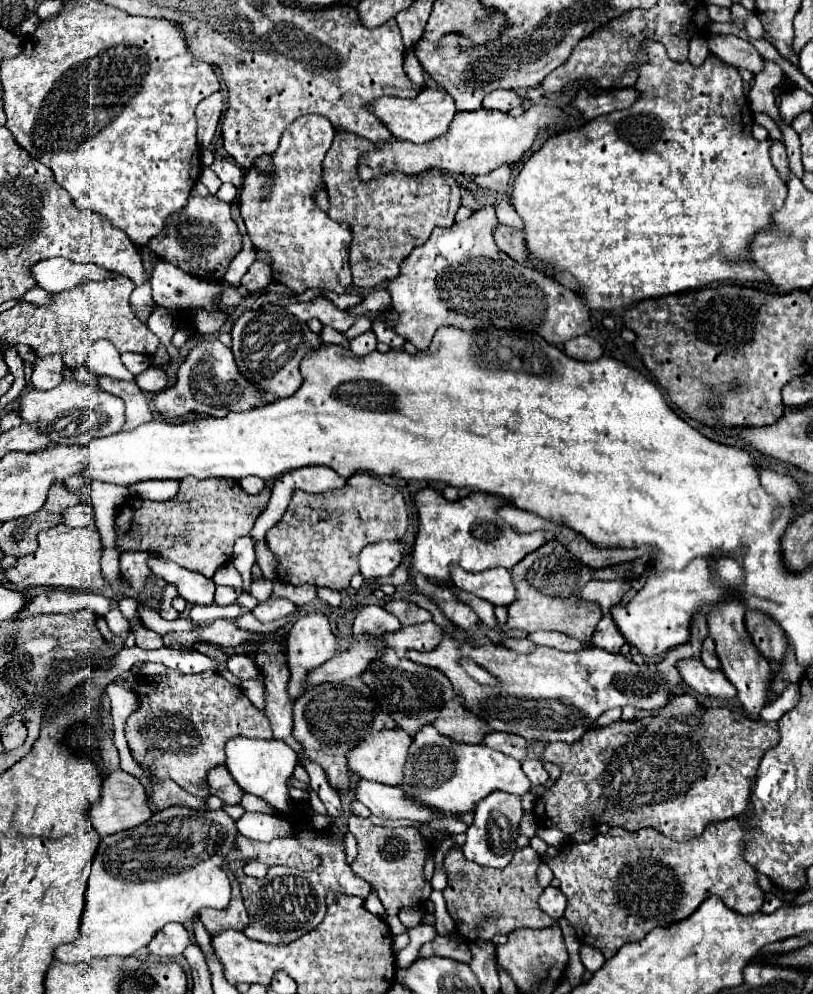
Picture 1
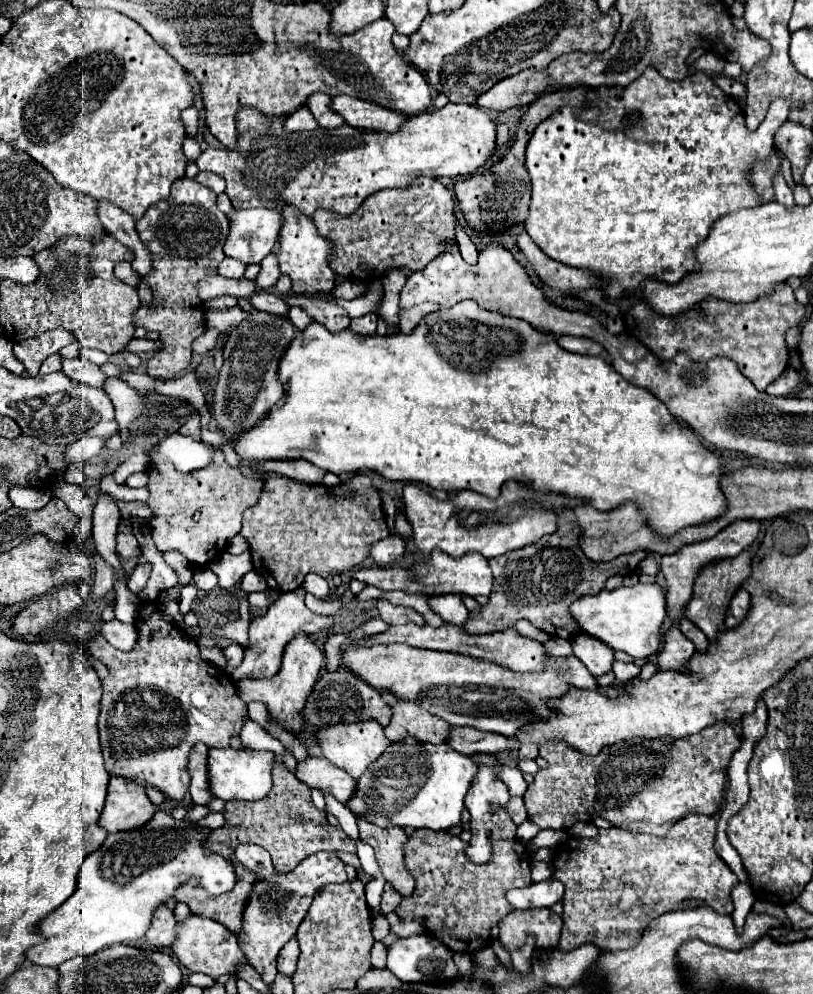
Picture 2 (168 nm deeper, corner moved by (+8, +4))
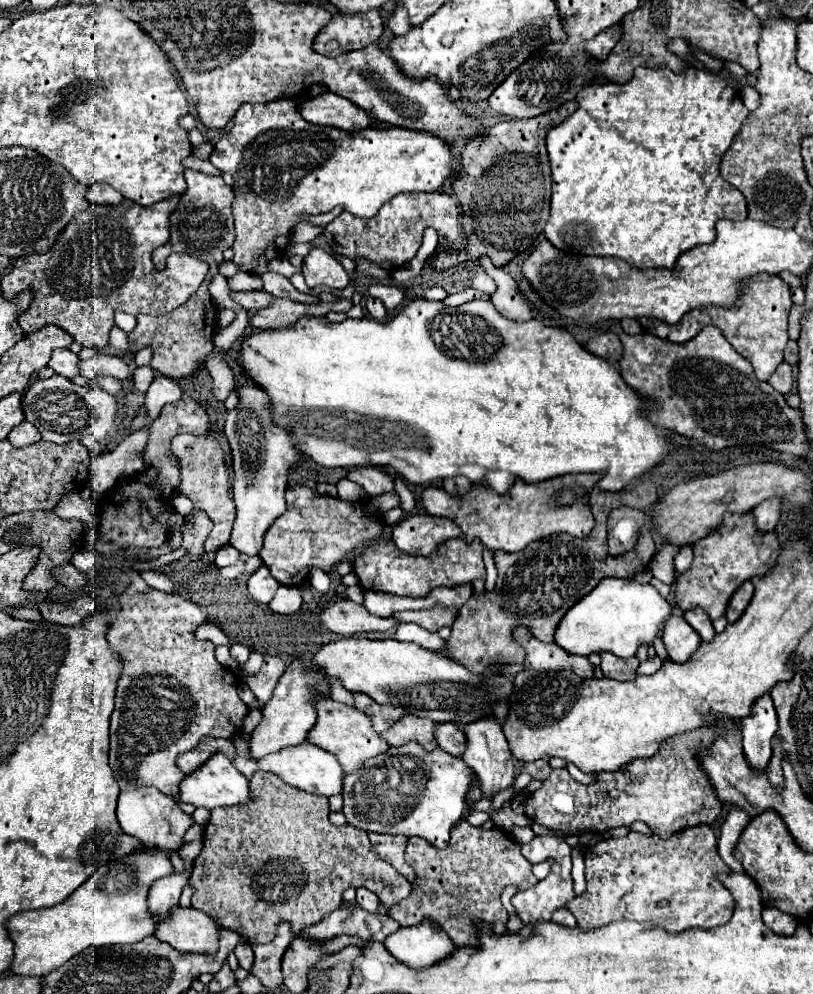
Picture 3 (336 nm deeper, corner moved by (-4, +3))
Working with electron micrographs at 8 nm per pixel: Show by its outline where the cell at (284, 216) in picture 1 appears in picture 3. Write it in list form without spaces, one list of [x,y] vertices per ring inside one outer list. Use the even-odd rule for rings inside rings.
[[[314,245],[304,257],[302,275],[310,289],[318,285],[326,285],[330,289],[344,289],[350,283],[350,277],[344,267],[320,245]]]

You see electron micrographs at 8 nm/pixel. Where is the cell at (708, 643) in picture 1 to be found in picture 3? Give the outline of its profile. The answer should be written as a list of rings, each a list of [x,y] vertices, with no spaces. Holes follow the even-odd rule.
[[[690,609],[684,613],[684,619],[694,627],[694,631],[702,637],[702,641],[712,641],[716,637],[716,631],[712,627],[712,621],[708,619],[708,615],[702,609]]]

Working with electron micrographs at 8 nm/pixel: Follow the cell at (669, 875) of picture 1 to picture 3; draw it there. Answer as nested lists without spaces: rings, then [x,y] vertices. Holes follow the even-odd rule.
[[[702,823],[696,827],[688,827],[672,835],[670,839],[662,839],[660,835],[644,835],[630,831],[624,837],[602,839],[592,847],[584,849],[584,865],[586,865],[586,881],[588,887],[580,897],[574,897],[566,907],[576,917],[578,927],[582,931],[600,929],[612,921],[650,921],[654,925],[664,927],[668,933],[680,933],[686,929],[714,929],[728,919],[732,919],[734,899],[732,893],[720,883],[718,875],[732,873],[732,869],[720,859],[716,851],[716,833],[710,825]]]

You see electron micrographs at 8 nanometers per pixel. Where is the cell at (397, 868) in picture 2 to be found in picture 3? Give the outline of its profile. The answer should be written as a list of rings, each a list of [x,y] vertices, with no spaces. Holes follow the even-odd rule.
[[[368,833],[368,837],[370,837],[374,851],[378,851],[382,855],[382,859],[386,859],[410,883],[416,883],[416,873],[412,871],[412,867],[404,859],[408,837],[404,837],[404,835],[384,835],[384,833]]]

